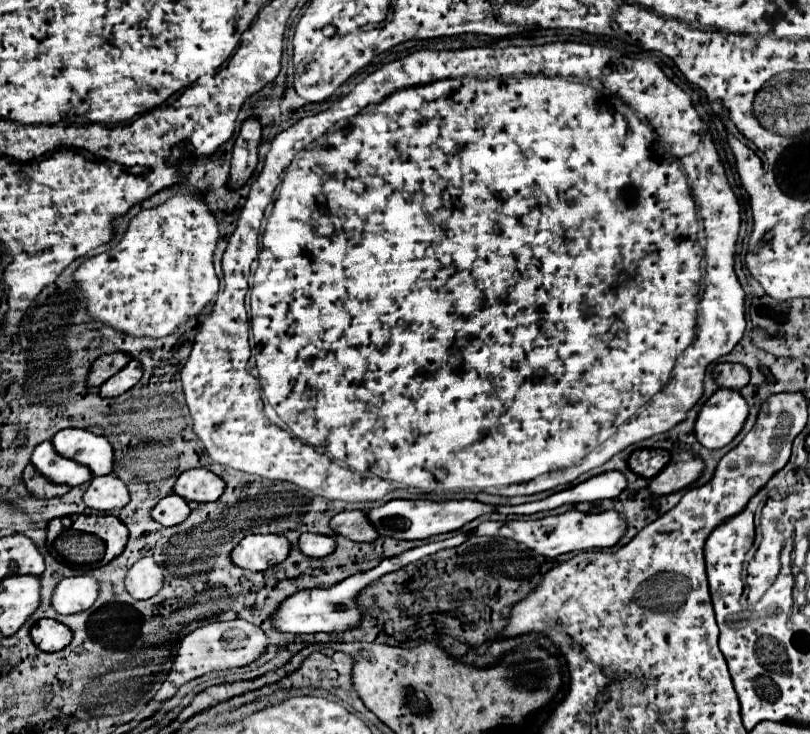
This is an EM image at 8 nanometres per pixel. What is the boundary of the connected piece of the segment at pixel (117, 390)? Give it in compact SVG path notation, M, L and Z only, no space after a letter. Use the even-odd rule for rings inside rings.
M131 360L121 372L117 372L115 376L111 376L107 382L101 384L99 388L99 396L101 398L115 398L115 396L121 396L123 392L127 392L129 388L133 388L139 378L141 378L143 370L141 370L141 364L137 360Z

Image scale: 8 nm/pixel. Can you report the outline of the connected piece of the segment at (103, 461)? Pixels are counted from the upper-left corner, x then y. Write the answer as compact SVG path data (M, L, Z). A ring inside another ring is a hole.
M67 428L57 432L51 438L51 444L63 458L87 466L93 476L109 474L113 468L111 444L103 436L95 436L93 432L81 428Z

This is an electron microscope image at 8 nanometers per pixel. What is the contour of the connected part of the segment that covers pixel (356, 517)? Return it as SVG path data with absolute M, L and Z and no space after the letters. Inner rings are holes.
M363 510L339 512L331 518L329 526L335 534L349 538L353 542L373 542L377 538L377 532L369 526Z

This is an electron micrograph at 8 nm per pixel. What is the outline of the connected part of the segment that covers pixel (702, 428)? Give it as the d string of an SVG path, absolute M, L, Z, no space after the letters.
M719 388L701 406L695 420L695 436L709 450L723 448L739 434L747 414L747 402L737 390Z

